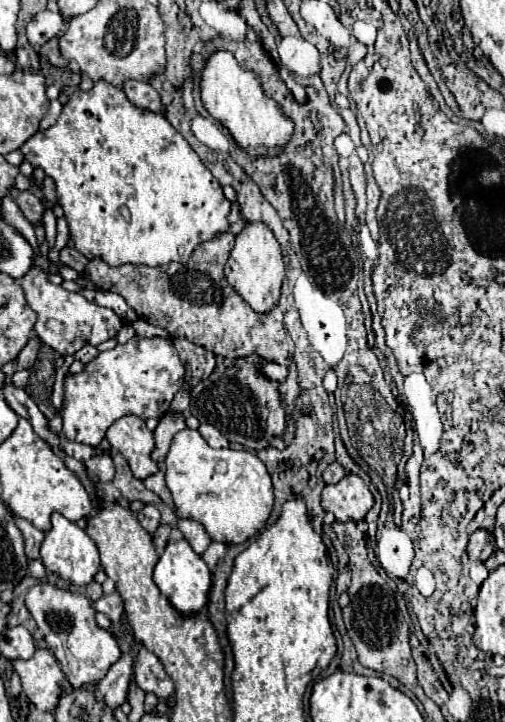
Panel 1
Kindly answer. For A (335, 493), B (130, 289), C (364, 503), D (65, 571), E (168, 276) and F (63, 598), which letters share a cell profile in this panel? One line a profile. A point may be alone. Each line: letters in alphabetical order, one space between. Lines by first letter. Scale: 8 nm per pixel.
A C
B E
D
F

